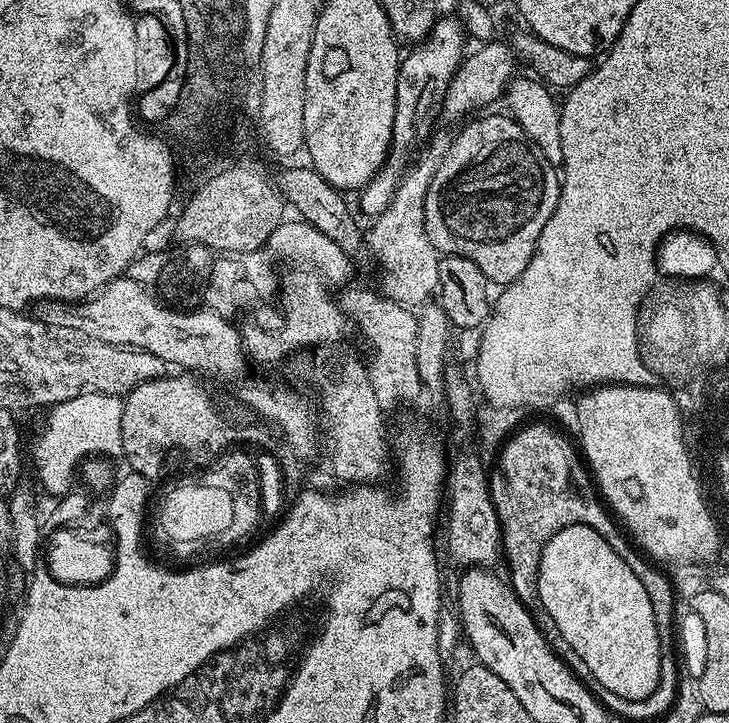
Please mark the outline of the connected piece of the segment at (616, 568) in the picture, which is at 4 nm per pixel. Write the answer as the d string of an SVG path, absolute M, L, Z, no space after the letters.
M570 525L558 530L558 534L546 542L540 555L538 594L543 615L551 618L562 638L574 646L574 654L586 662L591 679L602 682L602 686L618 694L618 698L641 700L646 694L654 694L660 677L660 639L654 622L654 606L650 606L646 589L630 566L614 554L610 542L602 538L598 530L586 525Z

